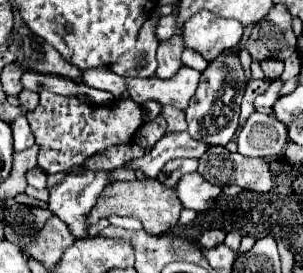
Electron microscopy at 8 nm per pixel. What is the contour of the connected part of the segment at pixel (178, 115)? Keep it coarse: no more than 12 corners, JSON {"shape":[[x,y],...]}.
{"shape":[[163,107],[167,133],[187,129],[183,111]]}

